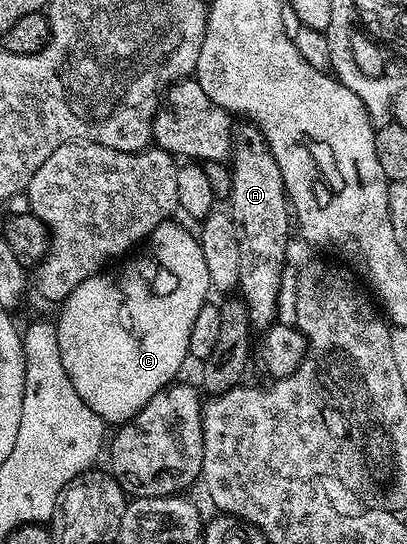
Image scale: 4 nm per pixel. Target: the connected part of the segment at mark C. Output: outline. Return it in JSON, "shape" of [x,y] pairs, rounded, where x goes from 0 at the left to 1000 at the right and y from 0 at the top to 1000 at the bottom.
{"shape":[[[430,408],[386,414],[356,441],[351,469],[302,480],[314,483],[295,482],[283,506],[246,502],[199,517],[143,566],[140,634],[150,642],[150,671],[160,671],[160,686],[170,700],[179,700],[179,715],[189,715],[189,730],[199,730],[256,779],[314,778],[366,744],[383,722],[442,695],[440,680],[464,660],[459,643],[474,588],[511,555],[516,542],[509,540],[521,540],[514,487],[504,487],[486,438]]]}

